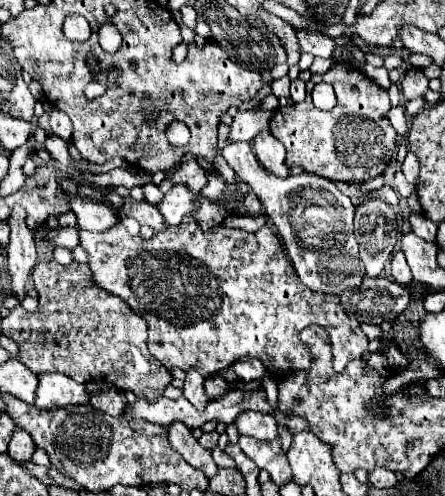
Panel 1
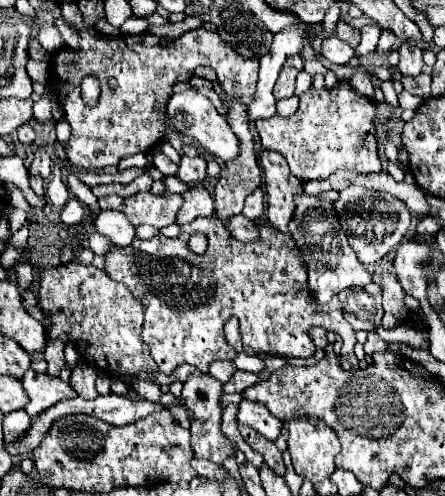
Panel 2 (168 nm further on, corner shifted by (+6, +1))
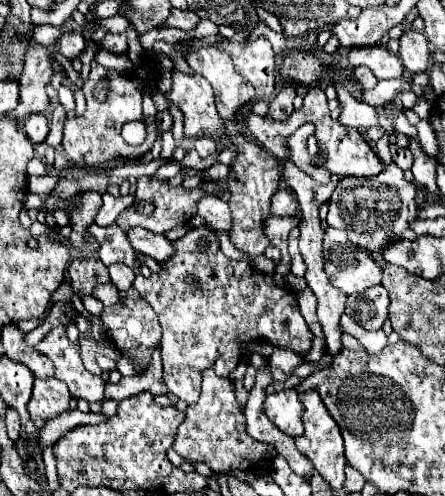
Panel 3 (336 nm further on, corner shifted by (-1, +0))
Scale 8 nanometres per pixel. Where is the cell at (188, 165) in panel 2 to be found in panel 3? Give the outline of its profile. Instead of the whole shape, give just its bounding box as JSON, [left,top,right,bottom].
[195,135,217,157]

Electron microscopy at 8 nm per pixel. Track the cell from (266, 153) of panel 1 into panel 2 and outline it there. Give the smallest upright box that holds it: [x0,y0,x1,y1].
[260,148,302,234]

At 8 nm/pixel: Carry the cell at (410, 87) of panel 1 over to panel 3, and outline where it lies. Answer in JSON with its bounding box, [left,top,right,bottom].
[399,31,429,73]

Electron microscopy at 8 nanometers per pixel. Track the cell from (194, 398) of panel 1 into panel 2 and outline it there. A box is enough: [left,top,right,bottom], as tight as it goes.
[182,374,234,464]

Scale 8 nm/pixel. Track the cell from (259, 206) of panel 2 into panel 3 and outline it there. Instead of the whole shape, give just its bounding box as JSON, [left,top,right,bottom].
[271,187,299,217]

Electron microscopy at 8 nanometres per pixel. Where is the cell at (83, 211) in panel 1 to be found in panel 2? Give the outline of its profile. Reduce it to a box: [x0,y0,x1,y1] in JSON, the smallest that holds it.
[94,210,134,246]

